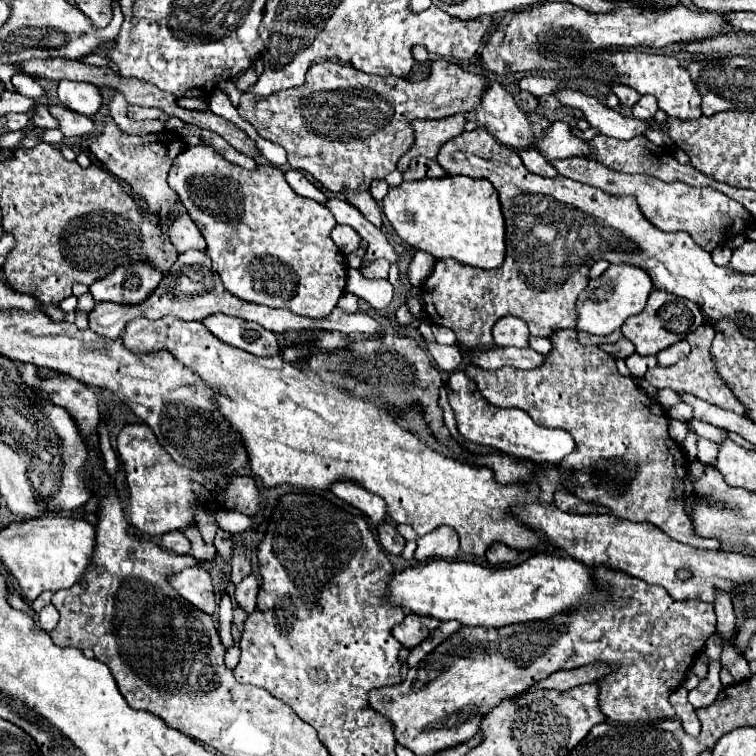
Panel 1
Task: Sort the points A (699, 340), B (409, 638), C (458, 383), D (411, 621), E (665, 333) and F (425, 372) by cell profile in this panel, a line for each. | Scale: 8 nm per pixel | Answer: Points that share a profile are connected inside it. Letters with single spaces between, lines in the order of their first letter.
A
B D
C
E
F

